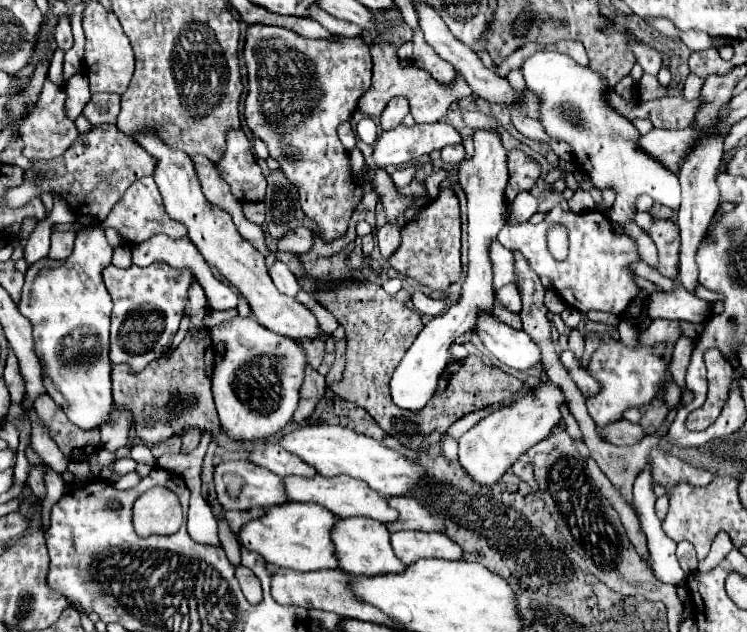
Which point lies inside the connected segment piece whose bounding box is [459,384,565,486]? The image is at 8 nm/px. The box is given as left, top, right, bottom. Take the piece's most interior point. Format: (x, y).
(486, 451)

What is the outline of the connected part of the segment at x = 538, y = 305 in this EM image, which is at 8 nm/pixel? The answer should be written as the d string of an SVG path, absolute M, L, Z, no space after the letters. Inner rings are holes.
M513 250L513 256L515 256L515 278L517 278L519 294L523 300L523 308L521 308L523 330L525 332L551 332L549 320L547 320L547 308L543 304L545 288L539 276L529 266L529 262L521 256L521 252Z

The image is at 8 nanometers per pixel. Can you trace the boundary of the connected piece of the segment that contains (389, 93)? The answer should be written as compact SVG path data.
M373 40L369 44L369 52L371 52L371 58L373 58L373 84L371 88L359 98L359 104L357 104L357 112L361 112L363 116L381 116L383 108L387 106L389 100L397 98L397 96L403 96L409 100L409 106L411 106L411 116L415 118L415 122L419 124L429 124L429 122L439 122L449 106L459 100L459 98L465 98L471 94L471 88L467 86L467 82L463 80L463 76L457 74L455 82L451 88L445 88L441 86L437 80L431 78L431 74L427 74L425 70L417 68L415 64L407 64L403 66L401 64L401 58L397 56L397 46L389 40Z

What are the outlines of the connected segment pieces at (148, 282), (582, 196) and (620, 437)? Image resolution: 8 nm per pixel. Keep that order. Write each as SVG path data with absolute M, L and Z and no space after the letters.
M153 262L145 268L133 264L127 270L109 264L109 268L103 270L105 286L113 298L109 360L125 364L133 374L139 374L149 362L163 356L179 330L187 288L193 278L189 270L175 270L165 262Z
M583 188L575 190L573 198L569 200L569 206L571 206L573 212L587 212L587 210L595 210L597 208L597 204L591 198L591 194L587 190L583 190Z
M621 420L619 424L611 424L607 432L599 432L603 440L615 444L615 446L635 446L645 438L641 424L631 424L627 420Z

